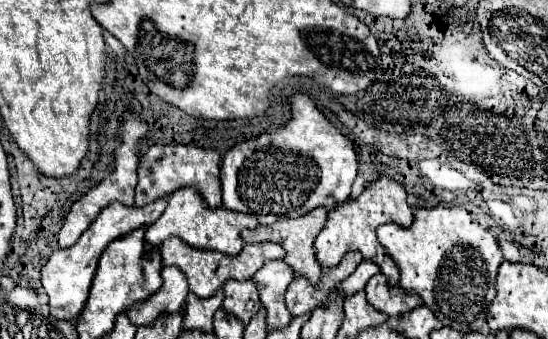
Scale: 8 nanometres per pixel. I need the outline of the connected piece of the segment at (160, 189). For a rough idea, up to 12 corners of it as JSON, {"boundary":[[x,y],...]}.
{"boundary":[[153,145],[139,159],[135,205],[193,187],[221,207],[219,153]]}

